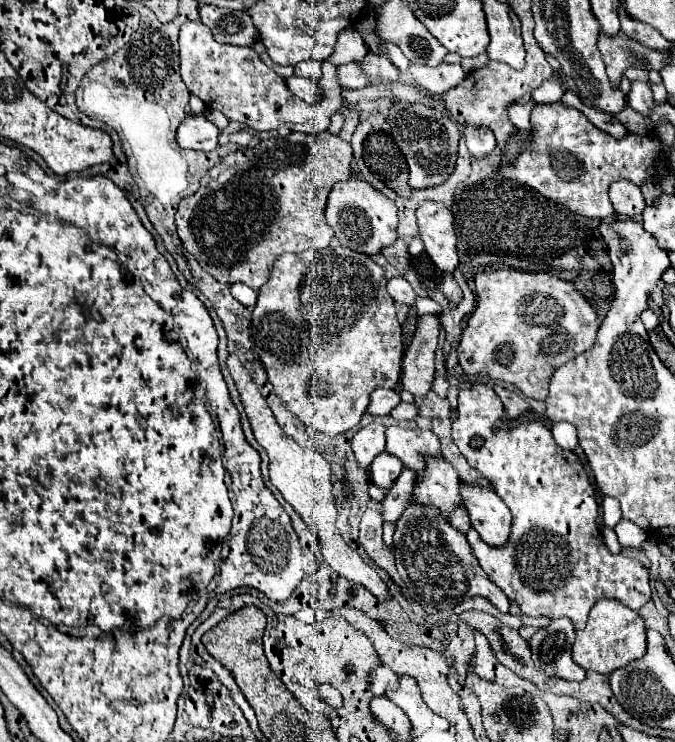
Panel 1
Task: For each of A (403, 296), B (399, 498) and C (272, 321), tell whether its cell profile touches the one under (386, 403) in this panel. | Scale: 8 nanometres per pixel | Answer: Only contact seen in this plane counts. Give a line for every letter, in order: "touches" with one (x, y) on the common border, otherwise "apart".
A: apart
B: apart
C: touches (373, 390)

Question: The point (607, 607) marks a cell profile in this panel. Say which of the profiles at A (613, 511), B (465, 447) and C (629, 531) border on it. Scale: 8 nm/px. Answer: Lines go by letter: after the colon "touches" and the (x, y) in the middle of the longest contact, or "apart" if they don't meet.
A: apart
B: touches (607, 598)
C: apart

